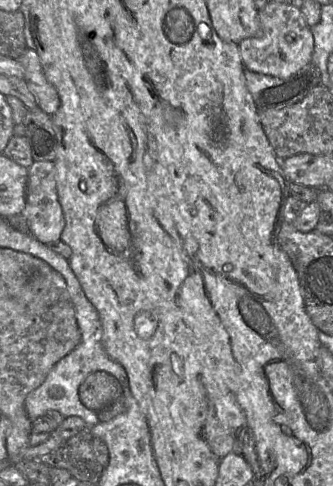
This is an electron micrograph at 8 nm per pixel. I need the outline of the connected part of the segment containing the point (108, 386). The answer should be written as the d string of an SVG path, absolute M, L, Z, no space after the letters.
M94 372L79 387L79 398L88 409L98 412L122 397L118 380L106 372Z

